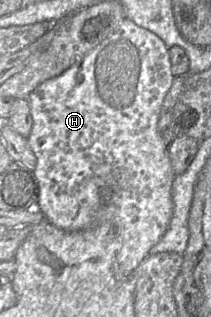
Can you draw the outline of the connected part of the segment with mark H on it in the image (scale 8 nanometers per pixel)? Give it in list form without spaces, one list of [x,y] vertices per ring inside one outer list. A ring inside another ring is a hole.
[[[123,18],[120,21],[120,23],[117,25],[117,27],[98,46],[96,46],[94,49],[88,52],[84,57],[76,61],[71,67],[69,67],[59,76],[48,79],[44,81],[43,83],[41,83],[40,85],[38,85],[27,97],[27,100],[30,106],[32,120],[33,120],[31,132],[29,136],[27,137],[27,141],[28,141],[29,147],[31,148],[32,152],[34,153],[36,157],[36,167],[34,169],[34,174],[39,183],[39,195],[38,195],[37,208],[43,213],[44,218],[47,221],[52,223],[54,226],[62,230],[66,230],[66,231],[81,231],[81,230],[85,230],[92,227],[96,223],[96,218],[97,218],[98,213],[103,210],[105,212],[105,216],[113,224],[115,228],[115,232],[116,232],[117,250],[116,250],[116,257],[115,257],[115,262],[114,262],[114,272],[119,280],[124,280],[130,277],[134,269],[150,254],[152,247],[155,246],[160,241],[160,239],[166,232],[169,226],[171,217],[173,215],[174,206],[173,206],[173,200],[172,200],[172,183],[176,175],[173,171],[172,164],[168,155],[168,145],[165,143],[158,129],[158,121],[159,121],[160,110],[161,110],[164,98],[169,92],[174,80],[175,80],[175,76],[173,75],[172,69],[171,69],[169,48],[165,45],[163,40],[160,39],[153,32],[136,25],[130,19]]]

